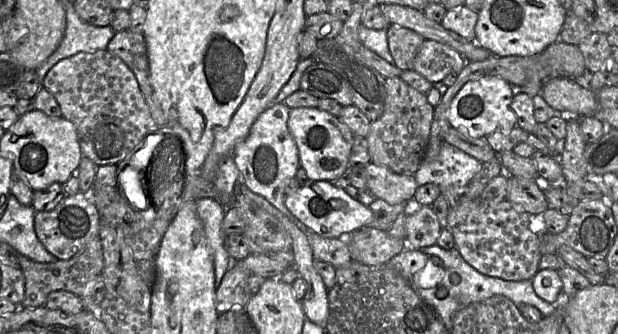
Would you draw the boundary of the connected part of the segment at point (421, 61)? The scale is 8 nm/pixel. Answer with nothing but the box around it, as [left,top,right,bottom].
[412,39,466,84]

